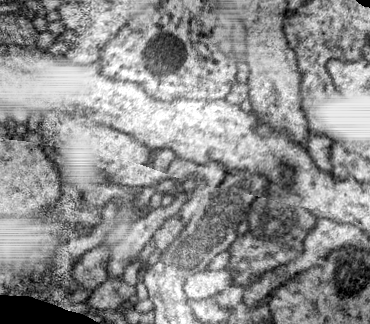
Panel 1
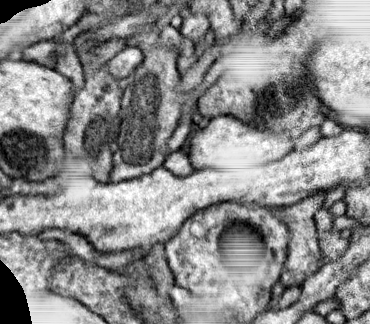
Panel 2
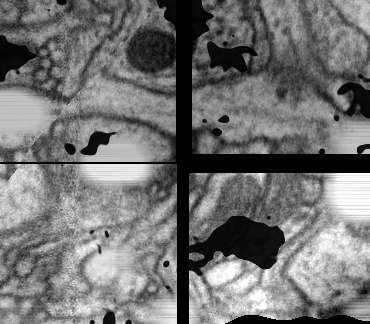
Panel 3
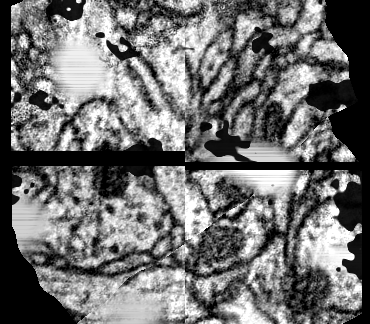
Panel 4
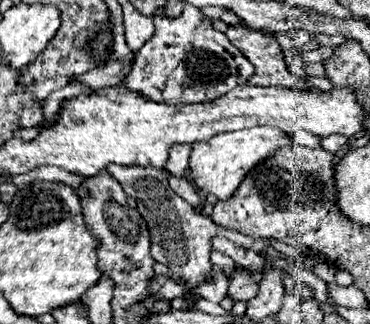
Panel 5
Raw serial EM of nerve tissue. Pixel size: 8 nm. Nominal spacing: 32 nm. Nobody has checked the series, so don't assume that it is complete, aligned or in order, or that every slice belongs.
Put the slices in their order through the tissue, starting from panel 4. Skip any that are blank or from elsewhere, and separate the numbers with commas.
4, 1, 3, 2, 5

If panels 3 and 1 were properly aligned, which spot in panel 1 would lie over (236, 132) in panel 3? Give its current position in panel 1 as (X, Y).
(195, 151)

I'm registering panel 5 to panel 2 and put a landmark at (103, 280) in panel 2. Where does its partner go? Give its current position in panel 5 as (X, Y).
(64, 71)

